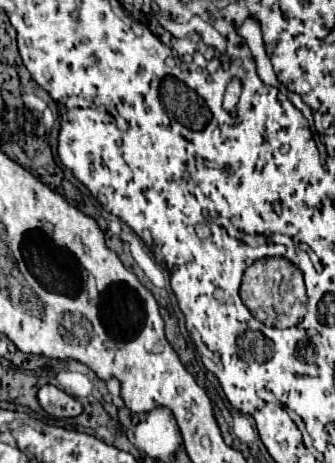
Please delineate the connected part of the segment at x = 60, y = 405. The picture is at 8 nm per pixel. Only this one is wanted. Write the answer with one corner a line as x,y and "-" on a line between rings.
45,384
37,390
37,400
41,404
41,408
55,416
55,418
69,418
69,416
79,416
83,412
83,406
69,396
67,392
59,390
53,384

